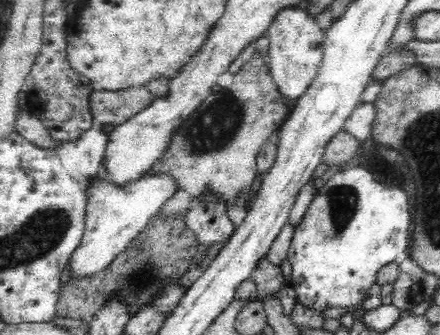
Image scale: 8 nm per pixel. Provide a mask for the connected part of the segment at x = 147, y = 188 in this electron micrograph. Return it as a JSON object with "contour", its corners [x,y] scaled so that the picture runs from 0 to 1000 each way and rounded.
{"contour":[[[386,519],[327,522],[282,558],[261,558],[236,537],[214,537],[205,552],[205,594],[198,606],[193,690],[184,731],[159,764],[152,791],[161,821],[191,827],[214,821],[282,749],[286,737],[332,681],[332,669],[364,645],[386,594],[405,576],[405,549]]]}

